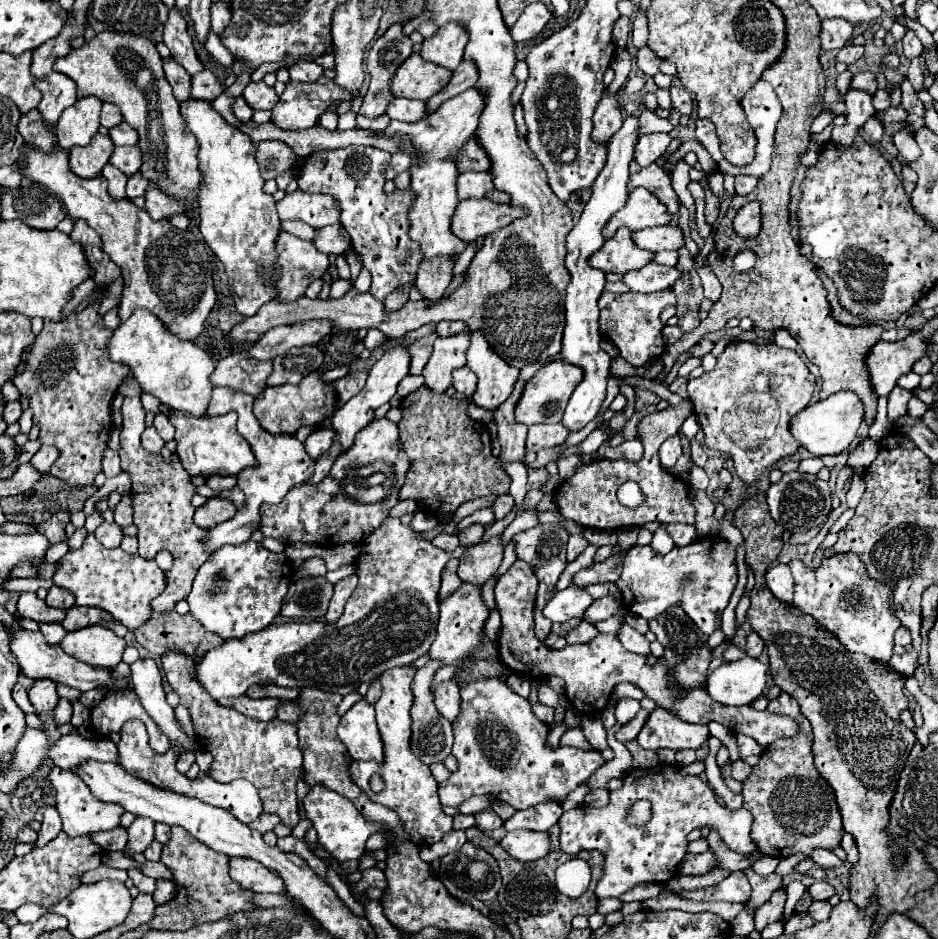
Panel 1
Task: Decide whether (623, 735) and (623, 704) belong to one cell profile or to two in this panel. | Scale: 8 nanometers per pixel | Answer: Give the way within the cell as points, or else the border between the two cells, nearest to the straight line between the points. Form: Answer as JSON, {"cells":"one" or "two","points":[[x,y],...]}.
{"cells":"two","points":[[621,726],[626,725],[626,723],[629,723],[636,716],[636,713],[638,713],[638,711],[640,711],[641,708]]}

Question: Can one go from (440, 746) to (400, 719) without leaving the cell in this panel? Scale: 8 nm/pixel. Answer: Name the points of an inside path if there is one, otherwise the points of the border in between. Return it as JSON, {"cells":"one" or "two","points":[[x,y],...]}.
{"cells":"two","points":[[416,670],[411,686],[414,696],[414,702],[410,709],[411,748],[416,757],[419,757],[422,763],[429,766]]}

